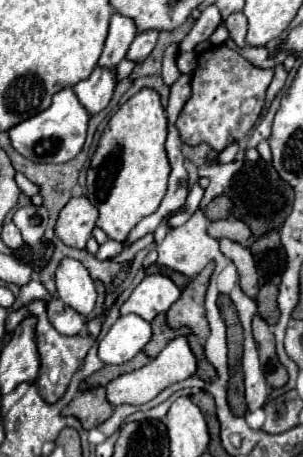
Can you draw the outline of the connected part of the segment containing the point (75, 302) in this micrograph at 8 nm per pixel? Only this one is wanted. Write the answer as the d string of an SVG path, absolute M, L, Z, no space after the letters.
M63 259L57 267L55 279L59 299L83 317L87 317L97 301L97 289L93 287L89 271L75 259Z

